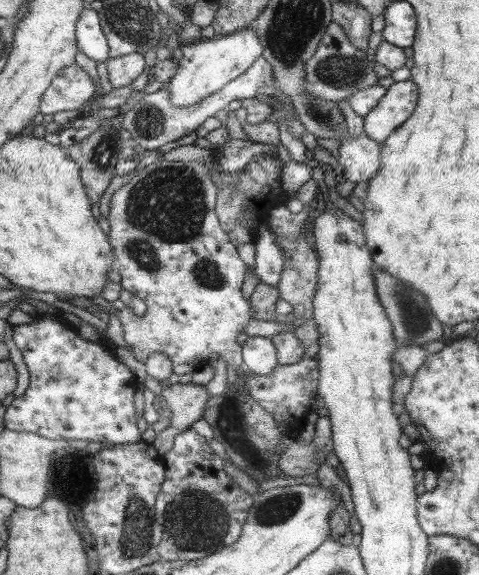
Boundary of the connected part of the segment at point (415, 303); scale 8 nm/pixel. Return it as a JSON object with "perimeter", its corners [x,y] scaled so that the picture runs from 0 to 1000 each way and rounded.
{"perimeter":[[[779,459],[777,482],[787,518],[793,520],[793,530],[802,534],[810,558],[818,562],[818,581],[825,584],[827,605],[862,600],[877,603],[891,595],[919,593],[925,581],[925,565],[908,553],[881,511],[858,504],[846,494],[833,494],[820,480],[808,480],[783,459]]]}

